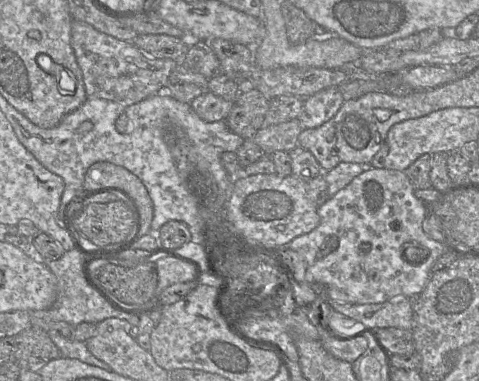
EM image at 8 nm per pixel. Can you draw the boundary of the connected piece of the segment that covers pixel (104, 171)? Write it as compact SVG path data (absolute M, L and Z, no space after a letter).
M96 162L85 173L83 189L118 187L127 192L140 214L138 238L151 231L153 203L141 180L127 169L110 162Z

